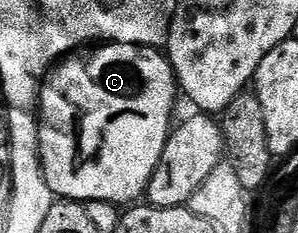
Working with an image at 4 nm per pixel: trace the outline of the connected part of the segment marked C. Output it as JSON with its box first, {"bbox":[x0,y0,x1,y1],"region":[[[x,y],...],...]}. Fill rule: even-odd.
{"bbox":[37,43,177,204],"region":[[[106,43],[60,60],[41,84],[37,125],[41,168],[54,196],[84,204],[91,201],[136,204],[146,194],[152,174],[165,152],[175,123],[173,106],[177,99],[177,78],[168,54],[160,50],[137,47],[133,43]]]}

